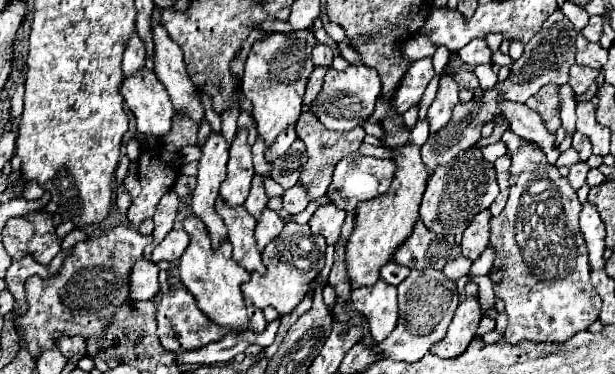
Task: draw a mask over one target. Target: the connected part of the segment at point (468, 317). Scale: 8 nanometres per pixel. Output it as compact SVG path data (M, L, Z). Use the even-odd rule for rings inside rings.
M468 296L464 298L458 308L456 308L456 314L450 322L450 328L448 328L448 334L442 342L434 344L430 352L438 354L440 358L456 358L460 356L470 340L476 336L476 328L482 320L482 308L480 308L480 302L476 296Z

